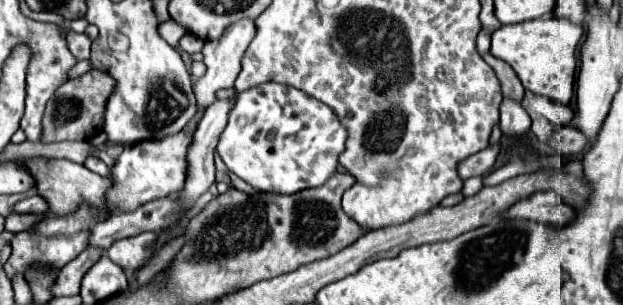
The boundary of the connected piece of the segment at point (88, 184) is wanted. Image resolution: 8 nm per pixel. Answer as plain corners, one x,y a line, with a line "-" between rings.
25,159
25,165
37,177
37,193
49,203
51,211
57,215
71,215
79,203
91,203
91,207
103,207
103,195
111,187
111,177
101,177
89,171
85,165
67,159

